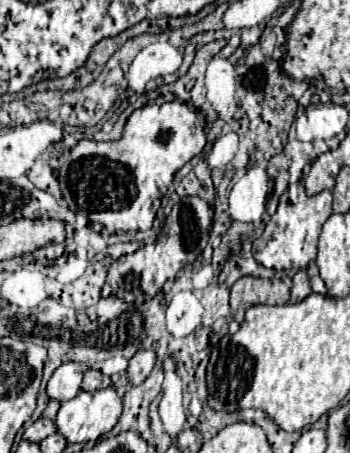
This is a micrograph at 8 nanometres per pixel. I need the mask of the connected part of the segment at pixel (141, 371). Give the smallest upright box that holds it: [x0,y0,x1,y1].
[127,350,155,386]

